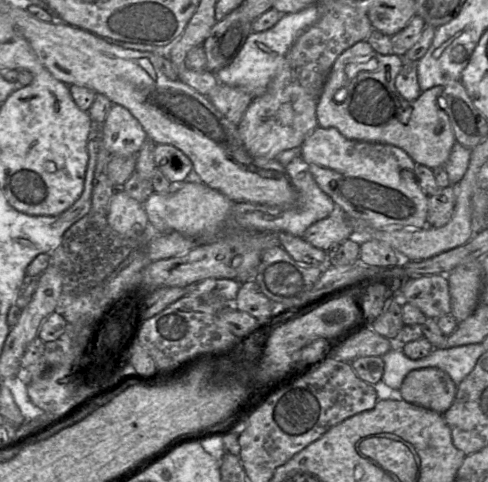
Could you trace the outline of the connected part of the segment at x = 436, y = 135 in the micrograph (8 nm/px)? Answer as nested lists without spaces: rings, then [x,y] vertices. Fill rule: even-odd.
[[[366,40],[345,50],[335,60],[316,107],[318,126],[334,128],[353,141],[389,144],[400,148],[417,164],[430,169],[444,167],[456,142],[448,115],[443,110],[444,87],[434,86],[422,91],[414,101],[405,100],[395,88],[395,80],[404,64],[395,54],[381,55]]]

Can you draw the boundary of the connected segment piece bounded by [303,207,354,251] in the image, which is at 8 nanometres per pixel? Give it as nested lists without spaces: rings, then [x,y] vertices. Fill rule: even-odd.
[[[339,209],[307,228],[303,239],[316,248],[329,250],[334,244],[348,239],[354,232],[350,218]]]

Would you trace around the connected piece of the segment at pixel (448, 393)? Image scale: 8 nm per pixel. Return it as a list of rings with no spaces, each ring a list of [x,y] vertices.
[[[427,367],[410,371],[399,391],[406,402],[444,414],[453,403],[456,390],[457,385],[445,371]]]

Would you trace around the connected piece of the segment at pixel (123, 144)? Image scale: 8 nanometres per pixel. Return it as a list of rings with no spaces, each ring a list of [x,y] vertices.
[[[119,104],[112,105],[100,130],[101,143],[110,156],[137,155],[148,138],[141,123],[127,108]]]

